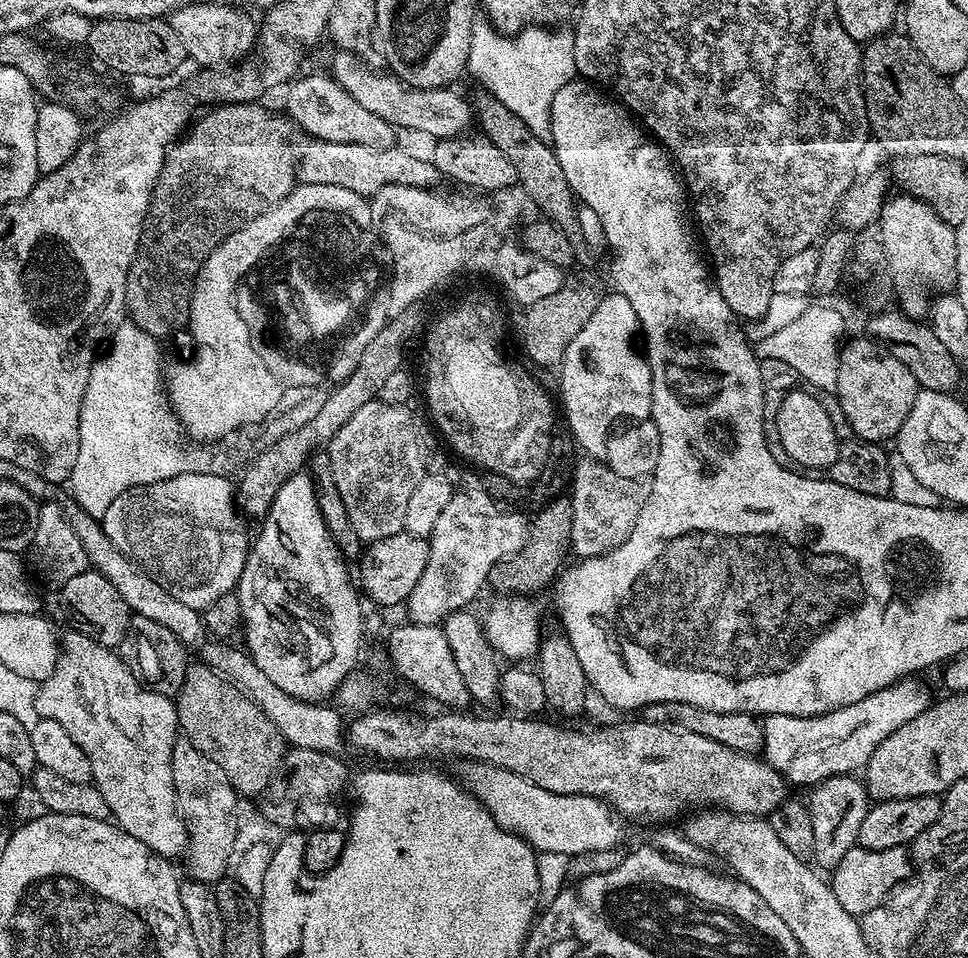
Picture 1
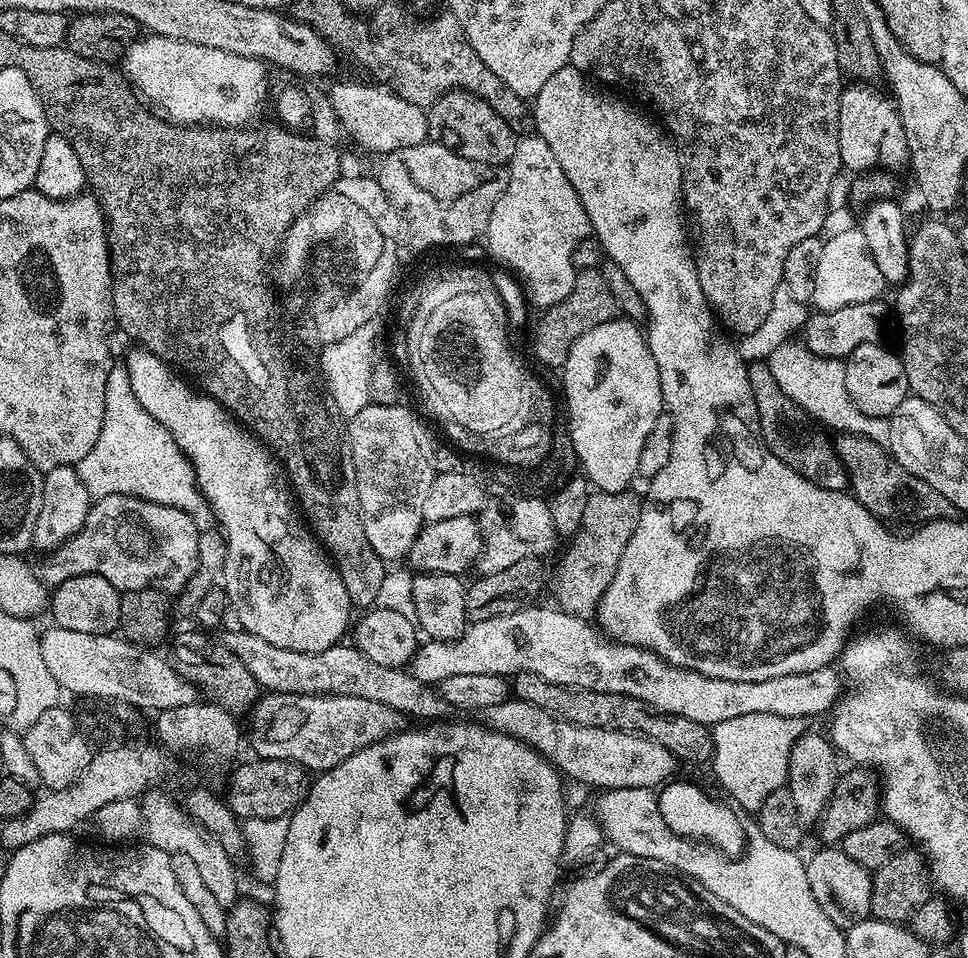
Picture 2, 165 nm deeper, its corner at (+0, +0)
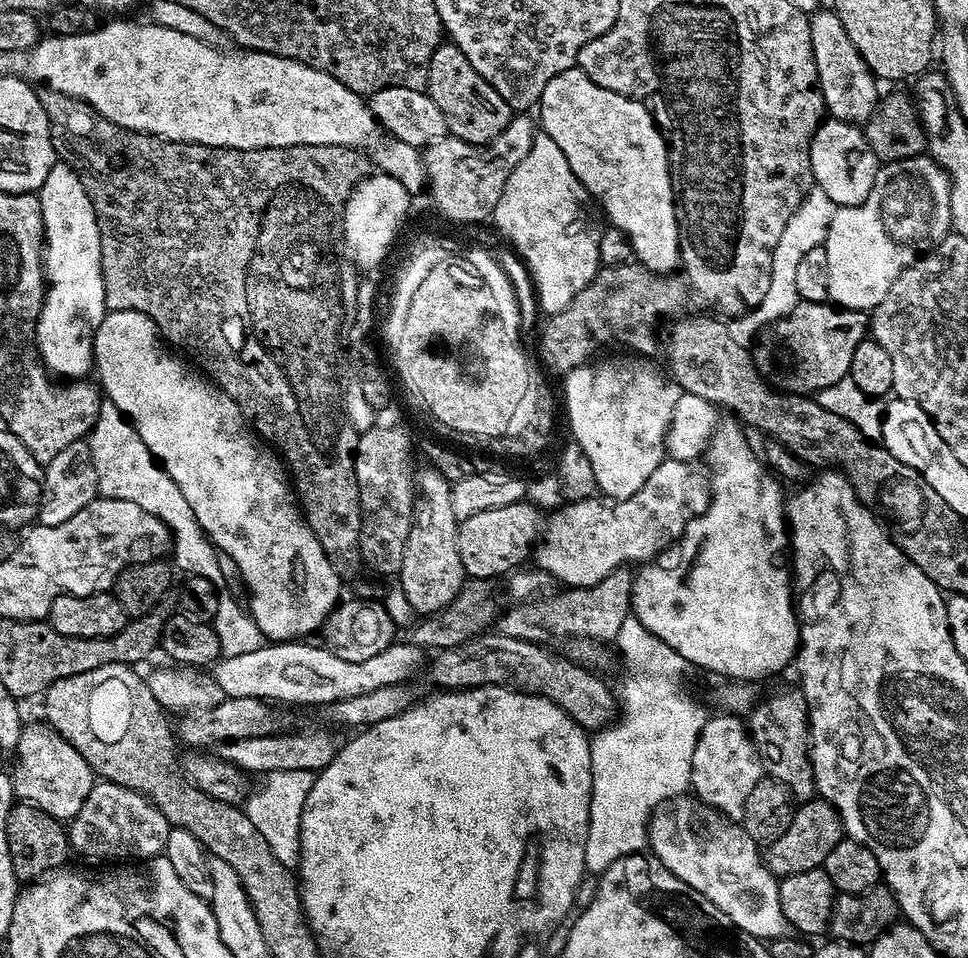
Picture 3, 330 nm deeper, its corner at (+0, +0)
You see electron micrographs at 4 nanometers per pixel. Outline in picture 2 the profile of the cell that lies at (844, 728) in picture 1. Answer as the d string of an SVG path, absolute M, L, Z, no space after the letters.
M741 714L739 718L729 718L727 722L718 722L711 725L712 734L712 758L710 767L716 775L716 780L752 814L759 813L762 802L774 794L774 790L785 787L788 782L788 763L798 742L798 738L804 735L806 724L798 718L782 718L778 714Z

